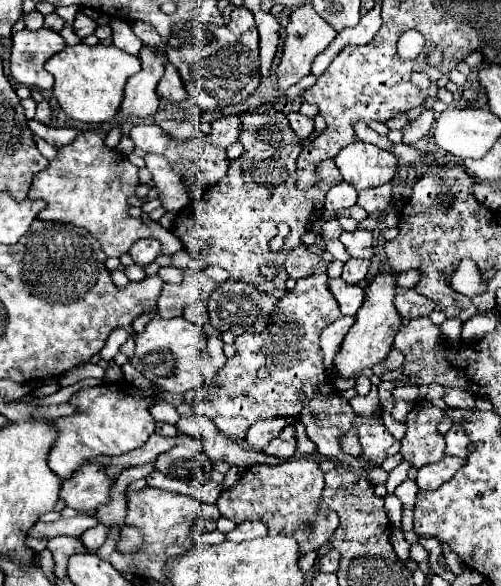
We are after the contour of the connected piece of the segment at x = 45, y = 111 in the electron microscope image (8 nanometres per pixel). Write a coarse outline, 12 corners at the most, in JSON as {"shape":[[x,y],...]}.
{"shape":[[32,90],[32,98],[38,104],[34,120],[50,124],[50,104],[38,90]]}

